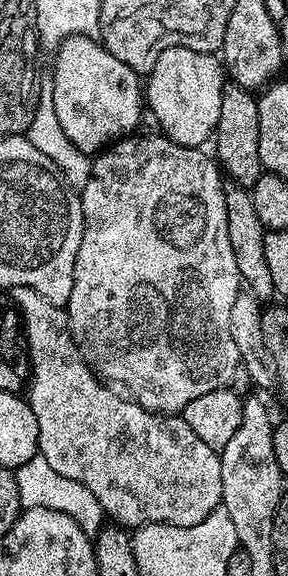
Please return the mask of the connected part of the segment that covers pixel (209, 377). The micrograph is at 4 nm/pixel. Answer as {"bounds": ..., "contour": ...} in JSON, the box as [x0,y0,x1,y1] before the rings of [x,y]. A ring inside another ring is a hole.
{"bounds":[65,135,241,415],"contour":[[[128,135],[114,142],[110,147],[104,148],[91,162],[89,183],[85,183],[81,191],[83,203],[81,247],[77,251],[77,259],[73,267],[73,291],[69,291],[65,308],[67,317],[71,321],[71,331],[75,334],[76,341],[85,350],[90,364],[100,378],[108,382],[116,381],[116,383],[111,382],[116,386],[124,385],[128,389],[126,392],[135,402],[151,413],[179,415],[189,403],[193,403],[193,399],[201,395],[209,395],[209,391],[214,389],[224,388],[230,382],[227,380],[234,375],[235,369],[237,373],[240,368],[241,362],[237,342],[233,339],[229,313],[233,311],[233,303],[240,292],[241,278],[237,271],[237,259],[233,259],[233,246],[229,243],[229,223],[225,223],[225,195],[223,194],[225,181],[221,176],[216,158],[202,148],[194,149],[178,145],[162,135],[139,136]]]}

